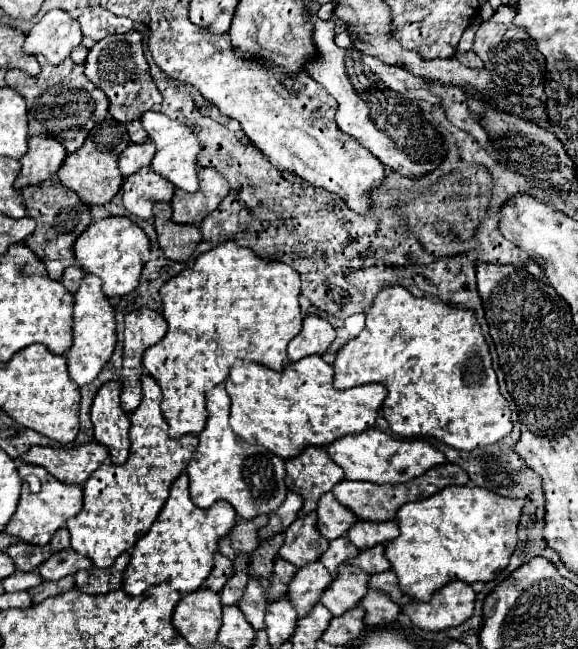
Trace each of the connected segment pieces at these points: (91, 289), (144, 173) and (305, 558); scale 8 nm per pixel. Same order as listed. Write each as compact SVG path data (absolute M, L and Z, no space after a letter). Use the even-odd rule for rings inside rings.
M87 274L75 294L75 314L73 314L73 346L65 352L69 360L69 374L79 384L85 386L93 382L103 366L111 360L117 344L117 326L115 326L115 308L101 290L101 280L93 274Z
M147 166L131 174L121 192L125 208L143 220L149 220L153 216L155 202L171 202L175 186Z
M311 512L303 518L297 518L285 532L285 544L279 550L279 556L297 568L303 568L321 558L329 542L317 530L317 514Z

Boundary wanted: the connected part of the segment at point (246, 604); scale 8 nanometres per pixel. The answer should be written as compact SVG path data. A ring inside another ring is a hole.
M249 580L247 590L245 590L245 598L241 598L239 608L241 612L247 616L247 620L251 622L251 626L255 630L263 630L265 628L265 610L267 610L267 594L269 590L269 580Z

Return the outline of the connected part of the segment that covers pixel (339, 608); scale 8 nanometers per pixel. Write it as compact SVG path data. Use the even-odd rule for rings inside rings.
M343 564L339 568L339 576L331 582L327 592L323 592L321 604L331 610L333 616L341 616L347 610L355 608L361 598L367 594L367 584L369 584L369 574L363 572L357 566Z

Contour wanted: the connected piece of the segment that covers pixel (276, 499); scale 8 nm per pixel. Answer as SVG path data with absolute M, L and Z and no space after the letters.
M215 386L207 394L207 426L199 434L199 446L187 466L189 492L195 506L203 510L225 500L235 508L239 518L253 520L259 514L275 512L283 504L289 492L285 486L285 462L263 446L247 446L229 426L229 406L231 398L223 386Z

